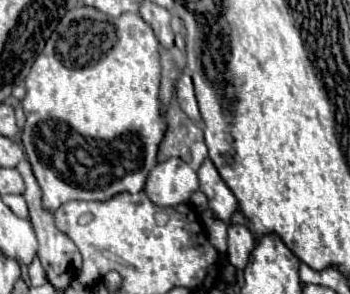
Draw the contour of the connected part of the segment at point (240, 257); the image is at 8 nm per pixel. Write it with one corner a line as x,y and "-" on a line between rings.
228,225
228,261
236,267
238,273
246,269
254,247
254,237
244,225

